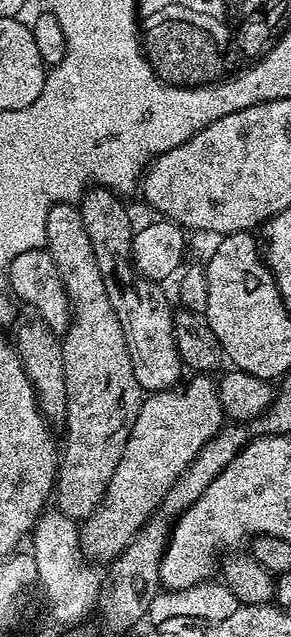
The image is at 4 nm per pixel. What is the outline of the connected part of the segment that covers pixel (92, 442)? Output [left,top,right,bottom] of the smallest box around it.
[44,203,145,522]

